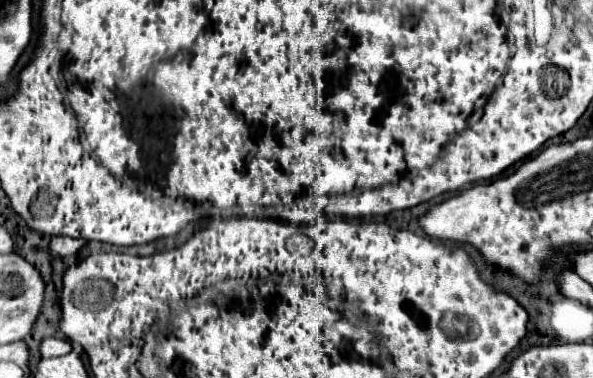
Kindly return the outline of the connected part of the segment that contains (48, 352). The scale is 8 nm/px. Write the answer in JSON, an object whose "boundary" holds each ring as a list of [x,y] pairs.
{"boundary":[[[45,338],[41,342],[41,356],[43,358],[53,358],[53,356],[63,356],[73,350],[71,342],[59,340],[59,338]]]}

